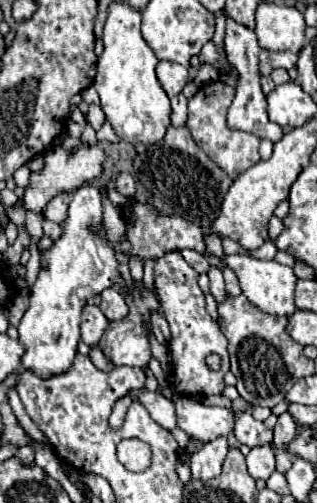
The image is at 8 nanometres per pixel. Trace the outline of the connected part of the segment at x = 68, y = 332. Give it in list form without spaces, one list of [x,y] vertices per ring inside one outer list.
[[[89,184],[77,188],[69,204],[69,218],[61,224],[63,236],[41,256],[41,262],[47,268],[39,272],[39,278],[31,288],[31,306],[23,314],[17,330],[19,342],[25,346],[21,364],[43,380],[63,374],[71,368],[77,354],[77,344],[81,340],[81,310],[87,300],[101,294],[101,290],[123,282],[121,274],[117,272],[115,252],[109,248],[105,238],[99,238],[89,230],[89,224],[101,222],[103,204],[99,188]]]

